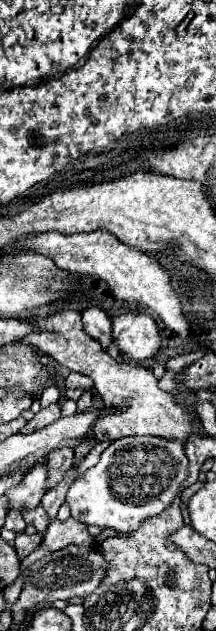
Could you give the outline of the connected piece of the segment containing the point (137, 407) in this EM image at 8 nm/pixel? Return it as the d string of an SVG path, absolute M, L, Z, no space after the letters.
M64 309L44 319L38 319L38 321L34 319L30 323L36 325L38 331L34 331L32 335L26 335L16 343L28 343L34 349L54 357L60 365L68 367L70 371L88 375L94 381L94 389L104 399L106 407L120 407L120 403L128 399L128 409L112 411L112 415L104 415L94 423L92 431L98 441L104 441L104 439L116 441L128 435L158 435L158 437L184 441L196 429L192 425L192 417L172 401L172 395L168 391L162 391L158 387L158 379L150 369L132 361L116 361L108 353L104 353L100 343L96 343L96 339L84 333L78 311Z

